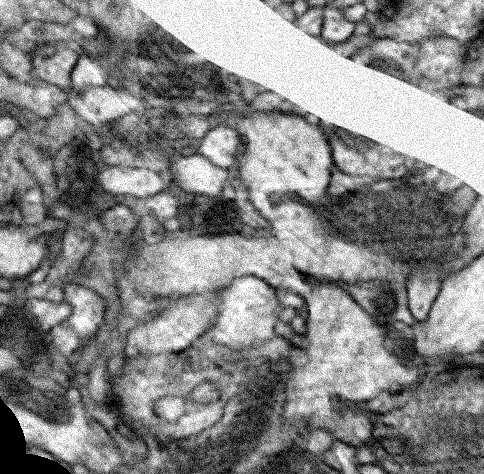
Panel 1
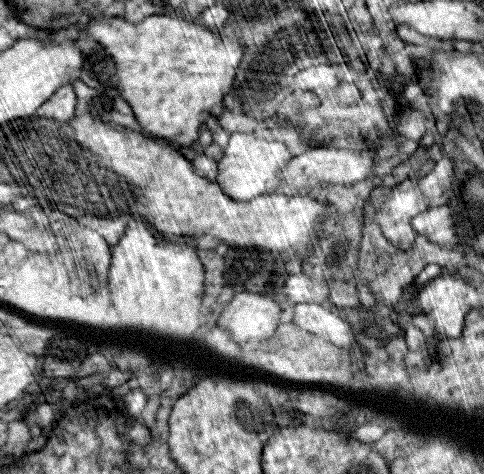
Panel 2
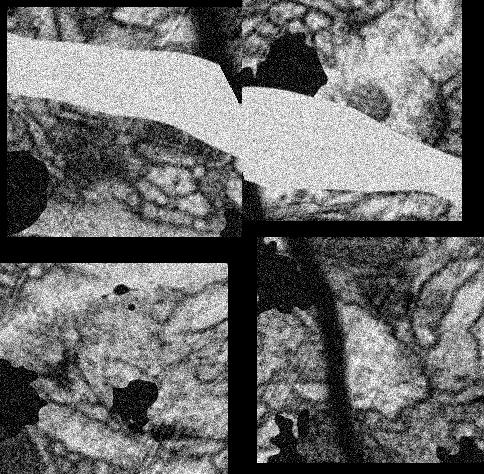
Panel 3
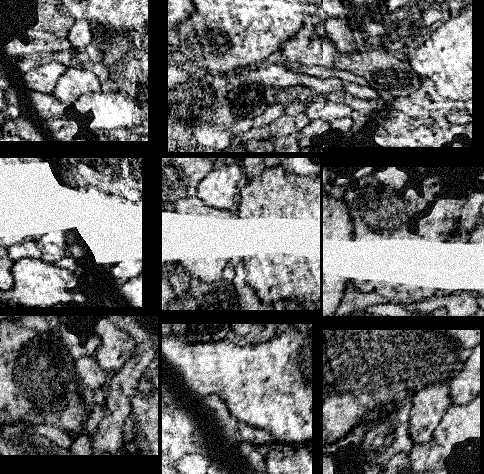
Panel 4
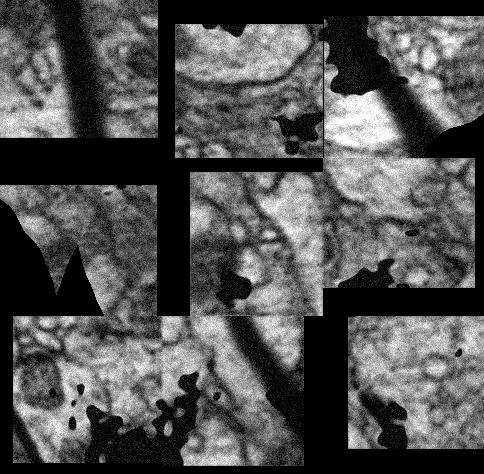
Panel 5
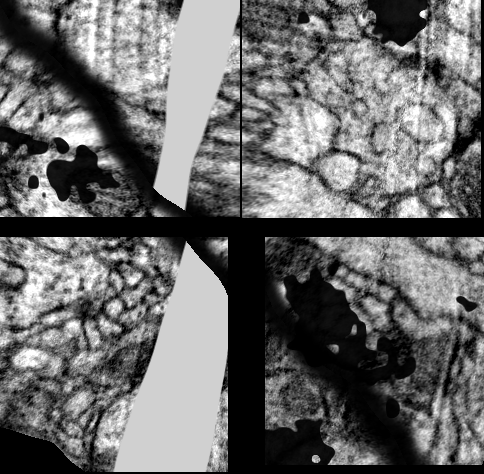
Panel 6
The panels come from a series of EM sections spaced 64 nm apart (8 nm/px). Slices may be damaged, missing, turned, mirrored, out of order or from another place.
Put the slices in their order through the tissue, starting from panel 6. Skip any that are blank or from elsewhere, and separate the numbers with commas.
6, 3, 5, 4, 1, 2

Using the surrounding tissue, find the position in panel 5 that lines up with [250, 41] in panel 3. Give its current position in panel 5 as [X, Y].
[149, 115]

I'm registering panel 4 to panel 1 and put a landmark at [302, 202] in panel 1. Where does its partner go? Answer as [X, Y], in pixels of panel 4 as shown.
[298, 331]

